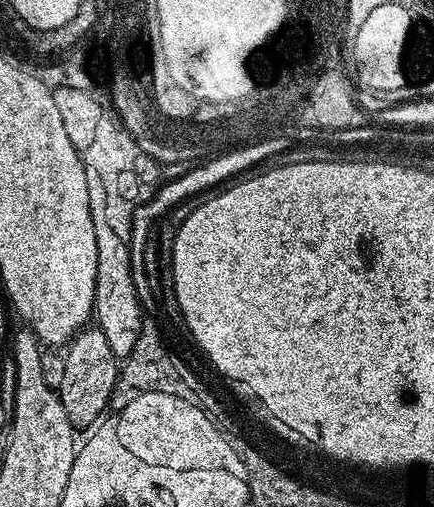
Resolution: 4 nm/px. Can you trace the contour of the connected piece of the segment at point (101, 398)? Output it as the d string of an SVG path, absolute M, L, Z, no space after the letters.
M97 327L78 330L73 341L69 342L64 356L64 383L57 390L58 397L64 403L64 411L68 411L68 419L74 424L75 430L89 430L103 420L107 412L105 409L110 405L110 396L115 396L120 359L112 351L111 344L104 337L104 331Z

